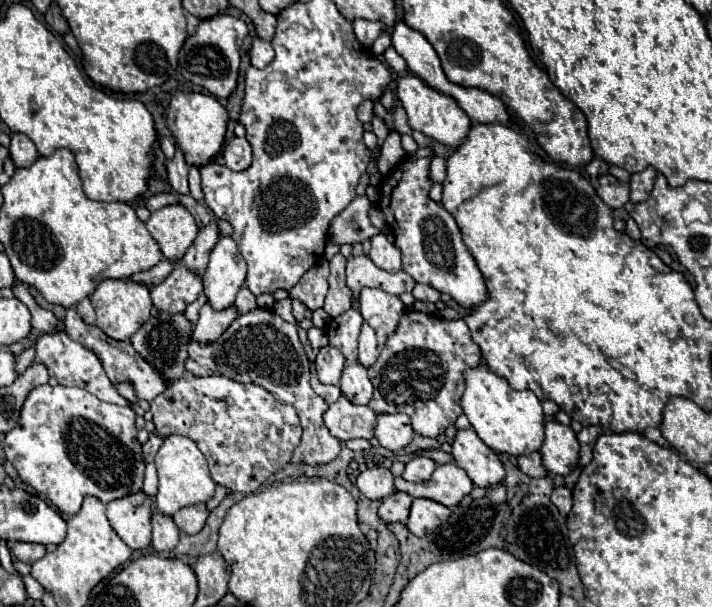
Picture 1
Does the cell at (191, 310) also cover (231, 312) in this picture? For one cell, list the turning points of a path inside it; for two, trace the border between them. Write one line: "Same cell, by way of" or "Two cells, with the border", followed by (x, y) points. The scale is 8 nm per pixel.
Two cells, with the border (193, 326), (198, 322), (200, 309), (205, 304), (207, 304), (208, 301)

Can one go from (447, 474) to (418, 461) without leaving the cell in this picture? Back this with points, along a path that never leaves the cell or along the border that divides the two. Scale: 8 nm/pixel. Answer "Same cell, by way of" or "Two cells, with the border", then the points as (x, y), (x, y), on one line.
Two cells, with the border (402, 477), (405, 480), (408, 480), (409, 482), (424, 482), (425, 480), (431, 478), (433, 472), (435, 471), (435, 468), (438, 465)

